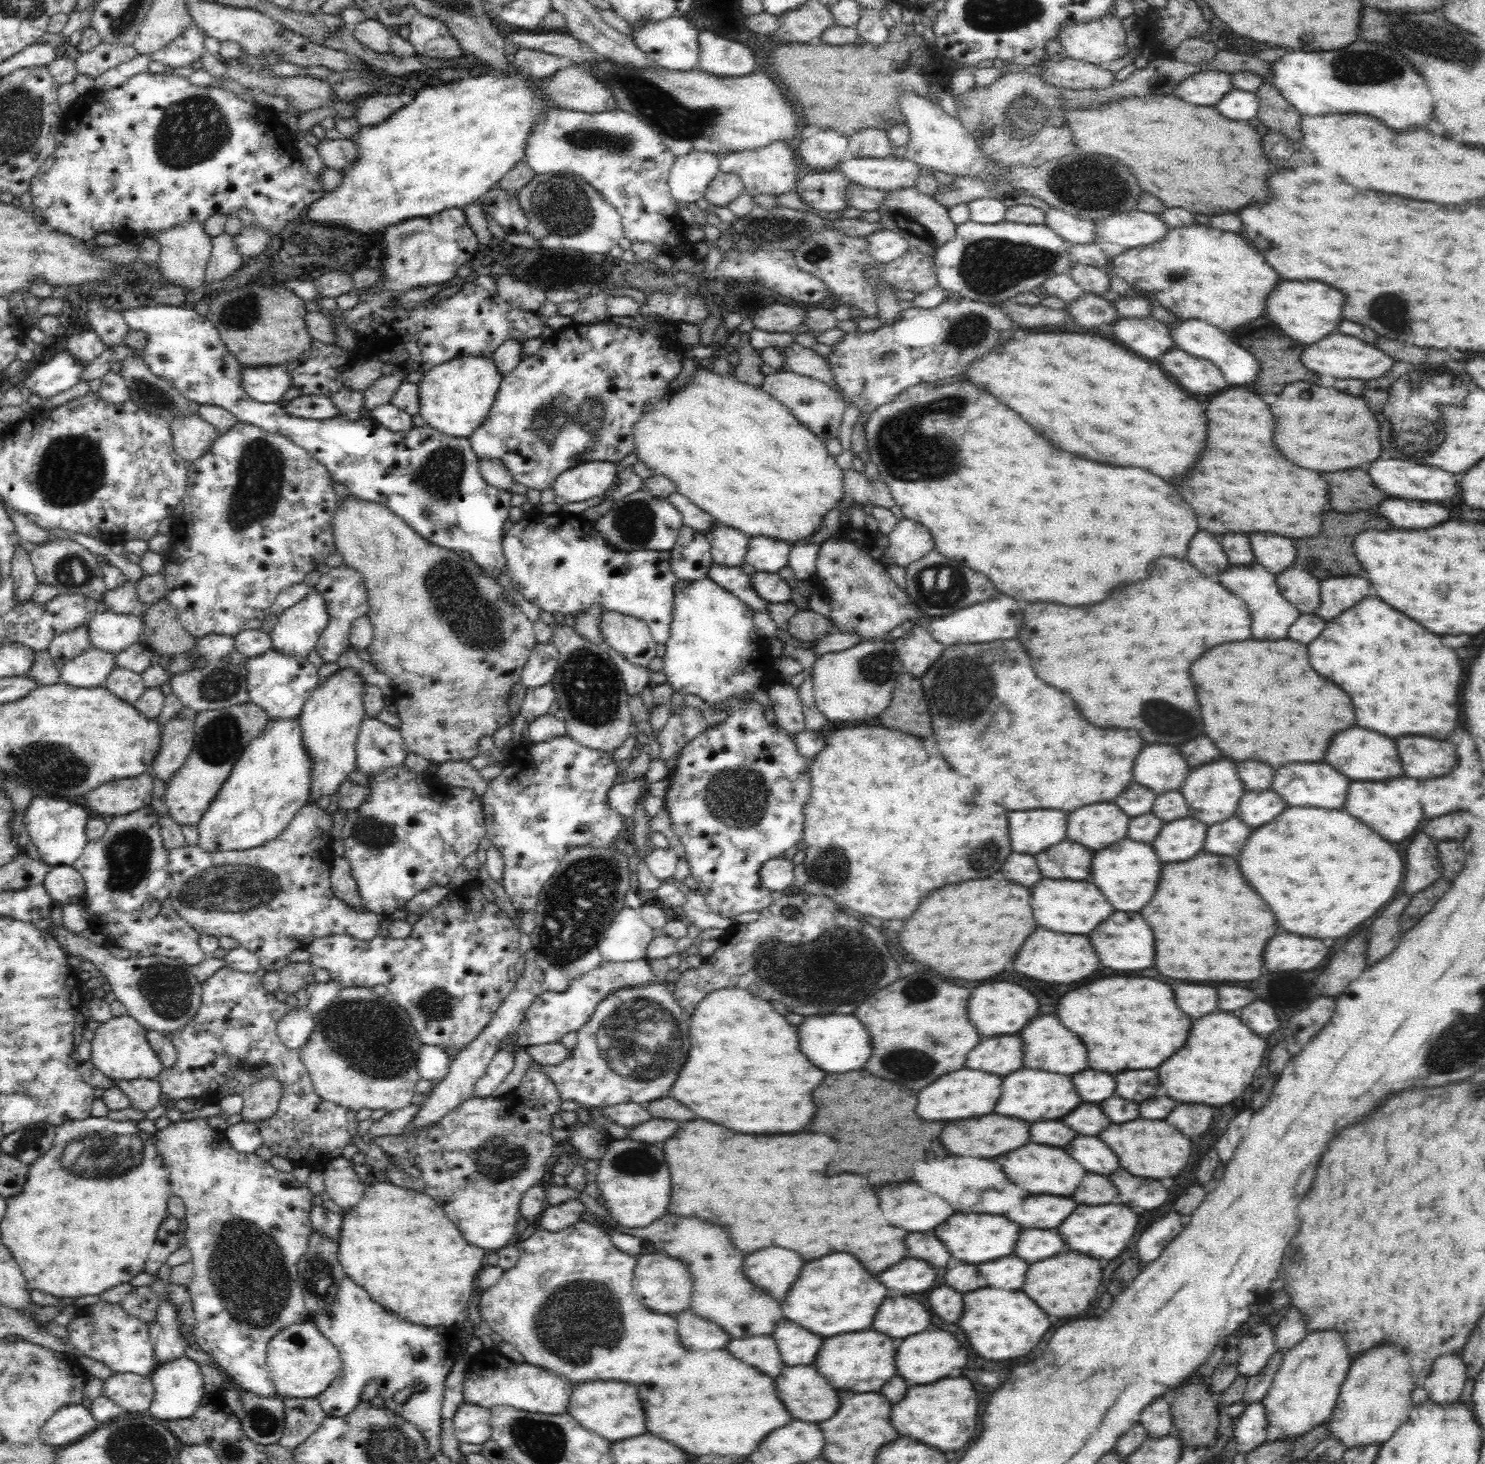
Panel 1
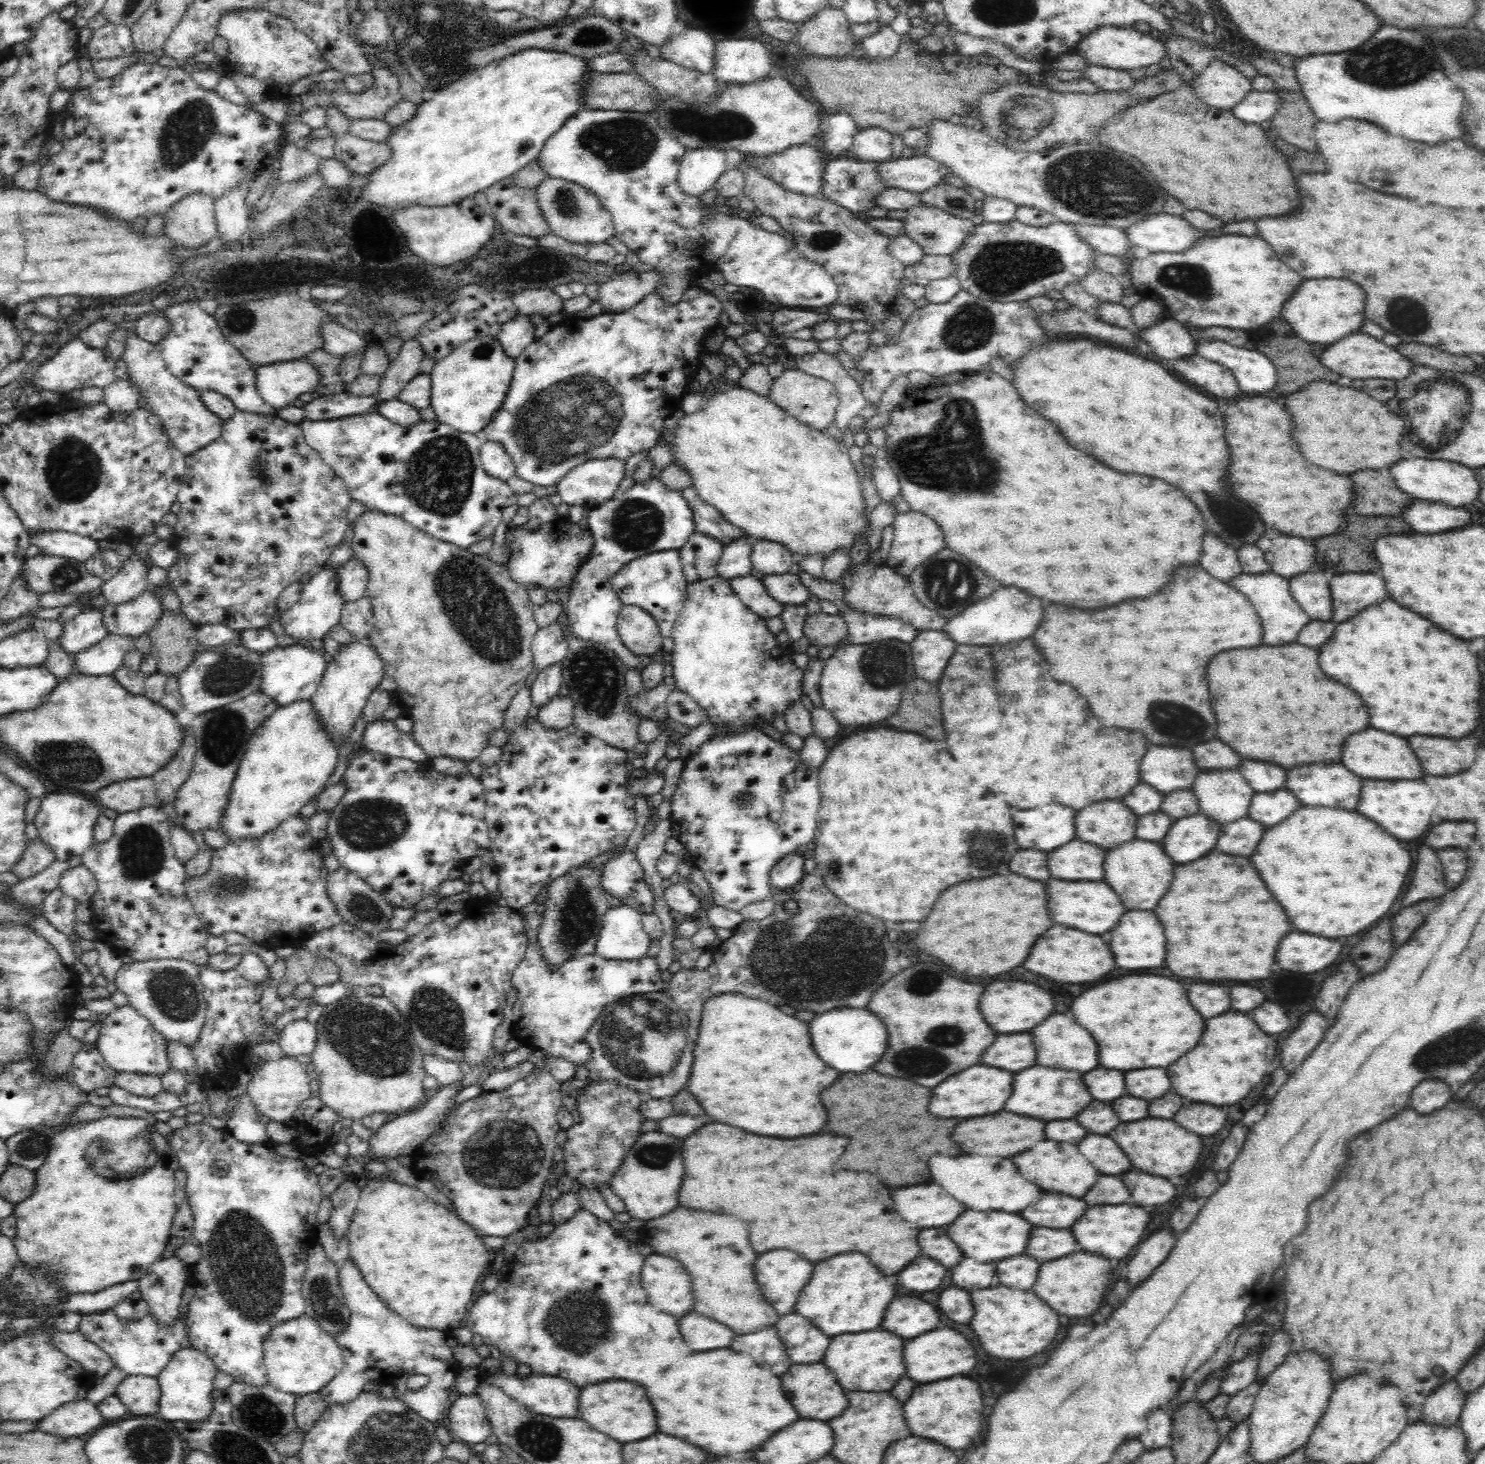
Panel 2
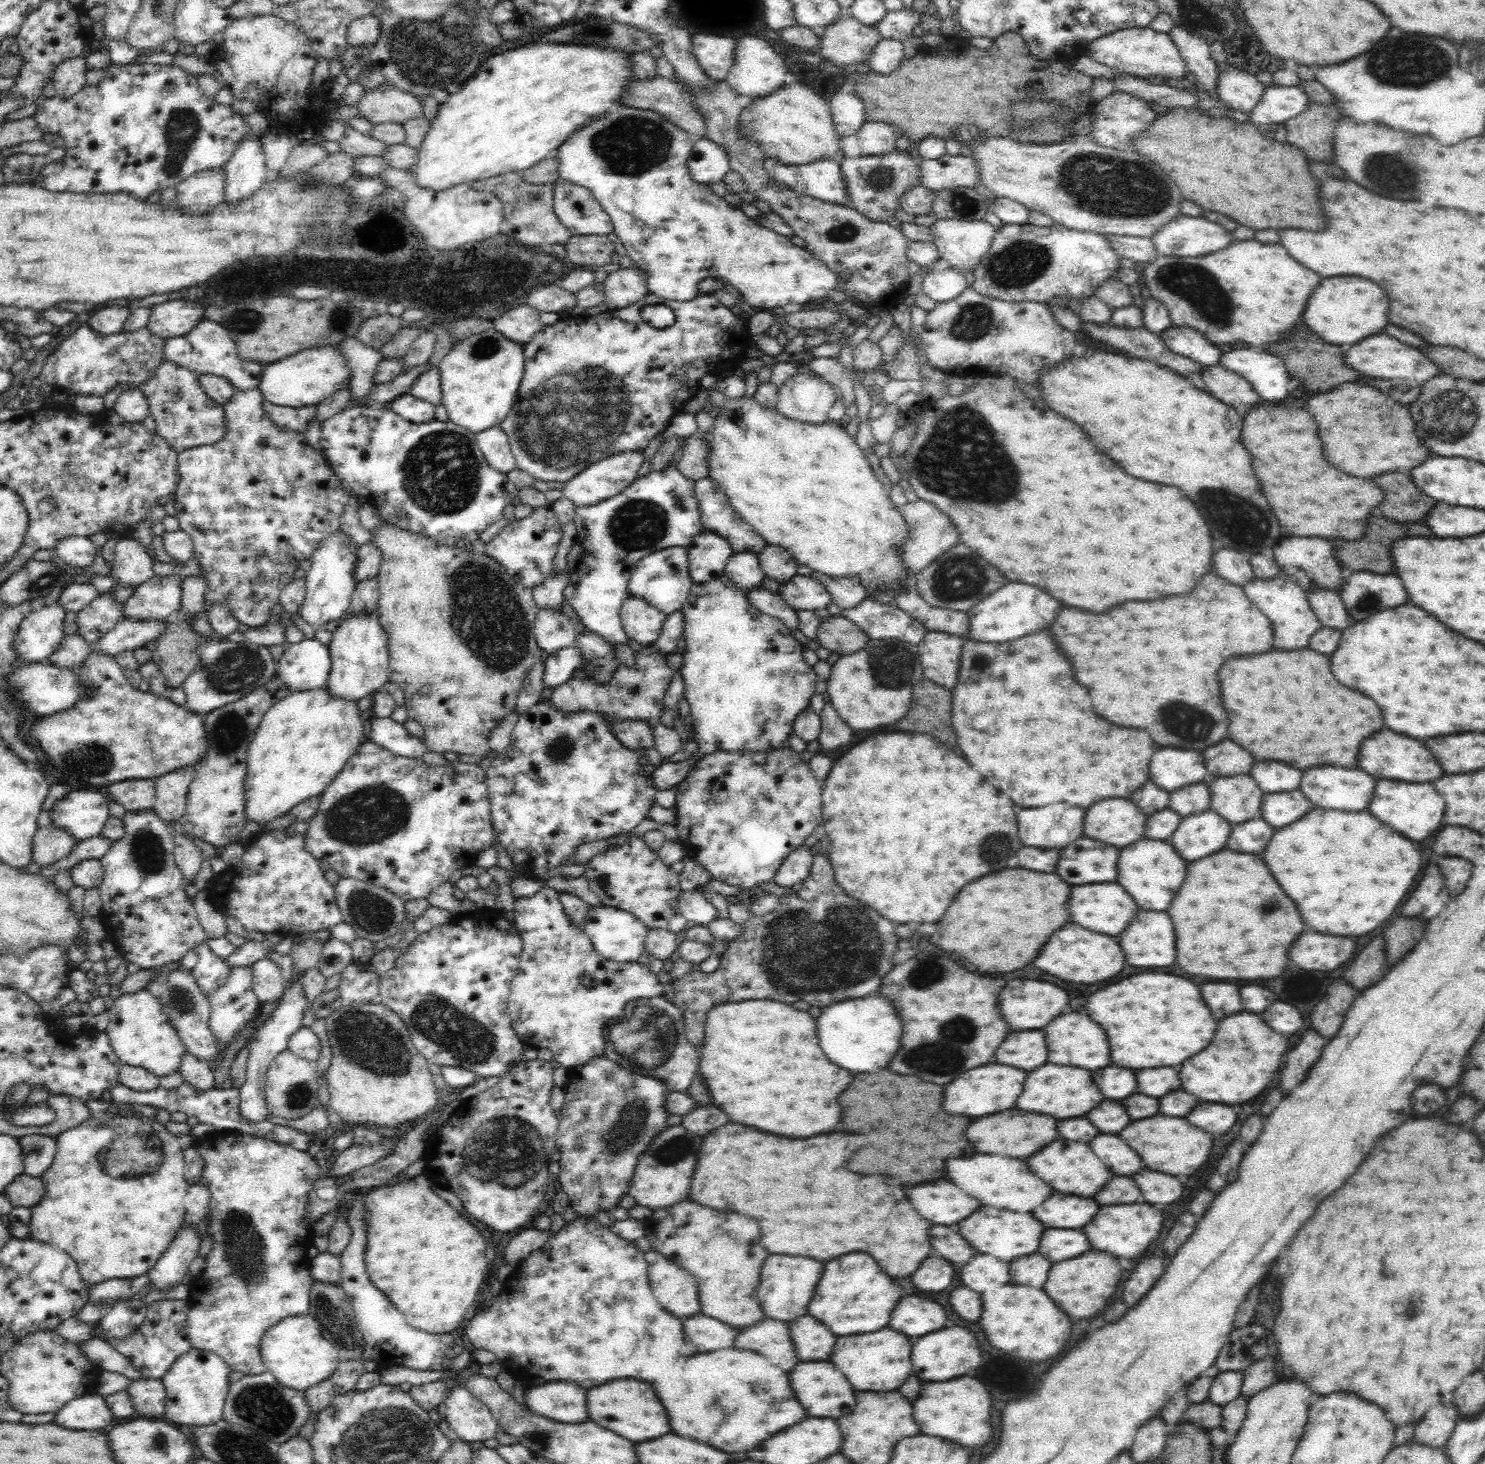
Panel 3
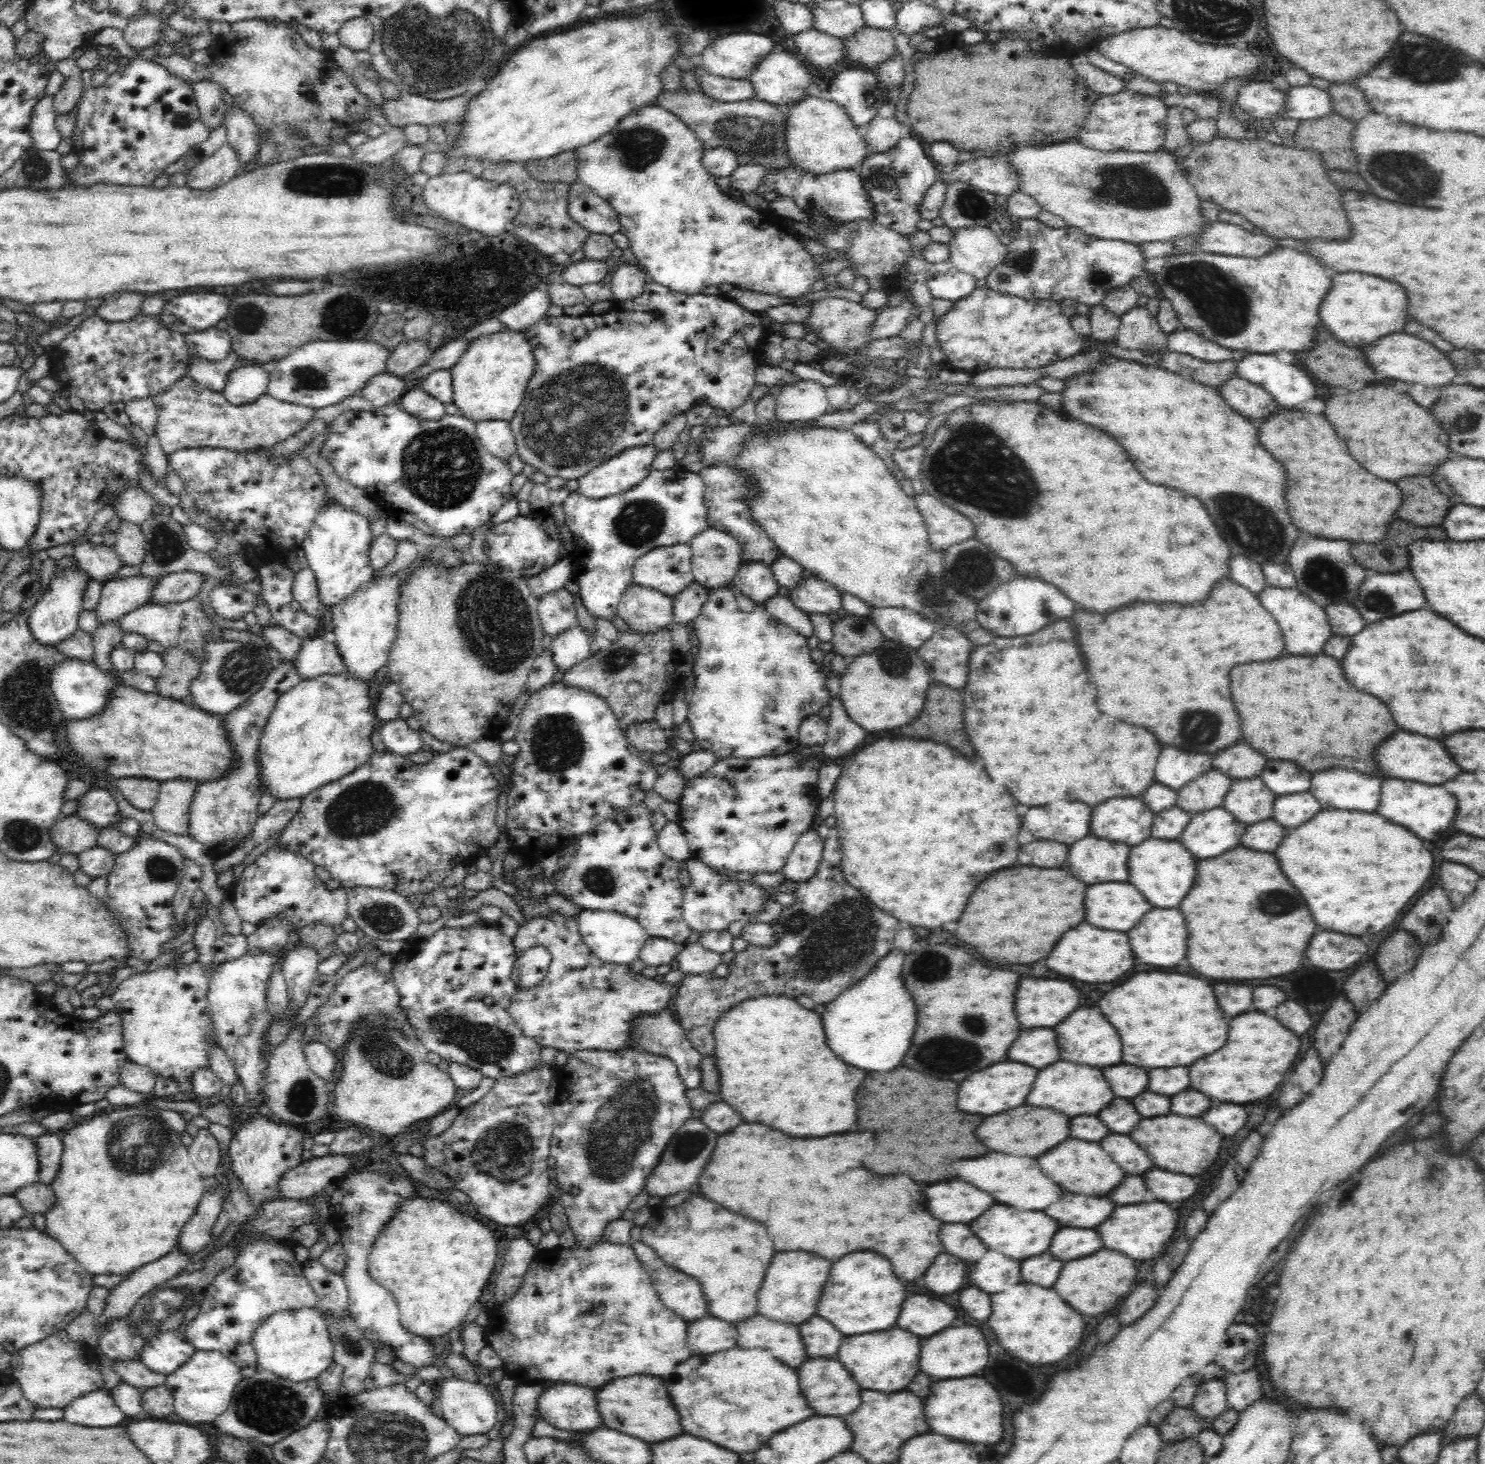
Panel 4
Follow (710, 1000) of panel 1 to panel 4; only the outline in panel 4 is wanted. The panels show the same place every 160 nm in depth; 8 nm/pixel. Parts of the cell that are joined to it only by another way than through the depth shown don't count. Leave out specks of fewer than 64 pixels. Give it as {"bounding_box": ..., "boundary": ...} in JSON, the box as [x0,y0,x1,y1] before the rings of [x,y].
{"bounding_box":[712,996,866,1138],"boundary":[[[759,996],[735,1004],[720,1014],[713,1024],[714,1050],[712,1058],[720,1072],[720,1094],[744,1122],[758,1122],[772,1126],[784,1134],[798,1138],[818,1138],[828,1134],[842,1134],[856,1122],[854,1094],[866,1072],[840,1062],[826,1046],[822,1018],[802,1008],[793,998]]]}

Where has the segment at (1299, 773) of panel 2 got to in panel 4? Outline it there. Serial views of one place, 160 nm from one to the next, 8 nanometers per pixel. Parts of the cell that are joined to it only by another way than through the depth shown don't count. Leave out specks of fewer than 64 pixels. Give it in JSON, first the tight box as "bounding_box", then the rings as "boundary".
{"bounding_box":[1310,768,1380,812],"boundary":[[[1332,768],[1332,772],[1328,770],[1314,776],[1310,793],[1316,797],[1321,808],[1332,802],[1332,808],[1338,810],[1374,812],[1380,800],[1380,786],[1380,778],[1366,776],[1356,770]]]}

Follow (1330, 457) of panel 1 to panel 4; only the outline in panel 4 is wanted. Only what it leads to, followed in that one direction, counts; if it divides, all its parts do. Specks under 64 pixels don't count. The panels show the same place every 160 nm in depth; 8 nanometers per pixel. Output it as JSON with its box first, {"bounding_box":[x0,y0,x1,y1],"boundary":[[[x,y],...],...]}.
{"bounding_box":[1324,386,1448,480],"boundary":[[[1388,386],[1364,388],[1344,396],[1332,396],[1324,408],[1326,420],[1342,436],[1350,456],[1370,474],[1384,480],[1398,480],[1412,474],[1432,474],[1448,456],[1448,438],[1428,410],[1416,406],[1406,394],[1398,394]]]}

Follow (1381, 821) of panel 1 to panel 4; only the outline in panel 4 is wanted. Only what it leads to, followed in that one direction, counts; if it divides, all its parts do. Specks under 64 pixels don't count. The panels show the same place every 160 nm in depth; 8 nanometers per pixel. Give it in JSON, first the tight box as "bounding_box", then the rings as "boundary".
{"bounding_box":[1376,778,1456,840],"boundary":[[[1388,778],[1388,780],[1384,780],[1380,794],[1382,794],[1382,798],[1380,798],[1376,812],[1382,814],[1384,818],[1392,820],[1394,824],[1408,828],[1410,832],[1414,832],[1418,838],[1424,838],[1424,840],[1436,840],[1442,834],[1446,834],[1446,830],[1456,814],[1456,800],[1442,786],[1428,786],[1428,784]]]}

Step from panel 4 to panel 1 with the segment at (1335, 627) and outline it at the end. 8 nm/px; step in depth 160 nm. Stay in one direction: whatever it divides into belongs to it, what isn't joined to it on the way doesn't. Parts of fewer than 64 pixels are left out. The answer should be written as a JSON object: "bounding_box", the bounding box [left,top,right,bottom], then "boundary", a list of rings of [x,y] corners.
{"bounding_box":[1275,565,1320,614],"boundary":[[[1291,565],[1275,575],[1276,586],[1280,594],[1302,614],[1314,613],[1320,602],[1319,579],[1308,570]]]}

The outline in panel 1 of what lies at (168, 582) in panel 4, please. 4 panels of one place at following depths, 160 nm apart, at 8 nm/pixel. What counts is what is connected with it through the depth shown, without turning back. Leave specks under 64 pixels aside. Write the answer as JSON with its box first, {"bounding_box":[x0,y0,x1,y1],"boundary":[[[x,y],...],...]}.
{"bounding_box":[87,612,142,656],"boundary":[[[97,612],[87,626],[90,647],[116,656],[128,646],[142,641],[142,615],[116,615]]]}

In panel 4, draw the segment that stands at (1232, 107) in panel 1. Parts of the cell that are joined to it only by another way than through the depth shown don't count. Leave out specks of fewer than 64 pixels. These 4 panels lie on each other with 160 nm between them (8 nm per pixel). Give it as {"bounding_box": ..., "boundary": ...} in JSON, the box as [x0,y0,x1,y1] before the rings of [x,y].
{"bounding_box":[1281,84,1332,122],"boundary":[[[1311,84],[1290,87],[1284,90],[1284,108],[1281,118],[1294,118],[1299,122],[1312,121],[1332,112],[1332,101],[1326,90],[1318,89]]]}

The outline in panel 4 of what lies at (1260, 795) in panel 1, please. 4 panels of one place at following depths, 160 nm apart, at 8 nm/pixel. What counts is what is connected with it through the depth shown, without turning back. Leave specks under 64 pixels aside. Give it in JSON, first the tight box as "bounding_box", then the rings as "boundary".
{"bounding_box":[1272,792,1320,828],"boundary":[[[1310,792],[1275,796],[1272,802],[1272,816],[1276,823],[1284,828],[1296,828],[1314,814],[1320,812],[1320,803]]]}

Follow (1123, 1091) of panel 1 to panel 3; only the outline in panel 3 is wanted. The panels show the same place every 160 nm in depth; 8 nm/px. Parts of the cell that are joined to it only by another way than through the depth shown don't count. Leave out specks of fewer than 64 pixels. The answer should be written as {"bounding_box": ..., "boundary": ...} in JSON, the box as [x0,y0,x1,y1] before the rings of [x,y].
{"bounding_box":[1136,1068,1180,1098],"boundary":[[[1158,1068],[1158,1070],[1138,1070],[1136,1072],[1138,1092],[1148,1094],[1154,1098],[1162,1098],[1164,1094],[1170,1094],[1172,1090],[1180,1088],[1178,1072],[1176,1068]]]}

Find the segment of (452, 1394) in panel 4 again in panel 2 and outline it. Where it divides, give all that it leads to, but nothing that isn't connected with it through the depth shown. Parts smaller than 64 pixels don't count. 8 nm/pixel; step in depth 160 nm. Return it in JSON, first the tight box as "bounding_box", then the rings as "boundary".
{"bounding_box":[448,1394,492,1446],"boundary":[[[472,1394],[458,1397],[449,1408],[448,1422],[451,1435],[469,1446],[484,1443],[491,1435],[492,1426],[480,1397]]]}

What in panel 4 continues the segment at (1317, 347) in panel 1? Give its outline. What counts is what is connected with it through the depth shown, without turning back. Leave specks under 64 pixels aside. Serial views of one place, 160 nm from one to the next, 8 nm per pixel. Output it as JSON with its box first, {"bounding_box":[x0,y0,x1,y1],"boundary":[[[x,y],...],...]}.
{"bounding_box":[1364,334,1457,386],"boundary":[[[1388,334],[1386,338],[1380,338],[1380,340],[1372,342],[1370,346],[1366,346],[1364,354],[1376,372],[1384,372],[1392,380],[1420,382],[1426,386],[1430,386],[1430,384],[1446,386],[1457,375],[1454,367],[1446,360],[1442,352],[1438,352],[1432,344],[1428,344],[1416,336],[1410,336],[1410,334]]]}

